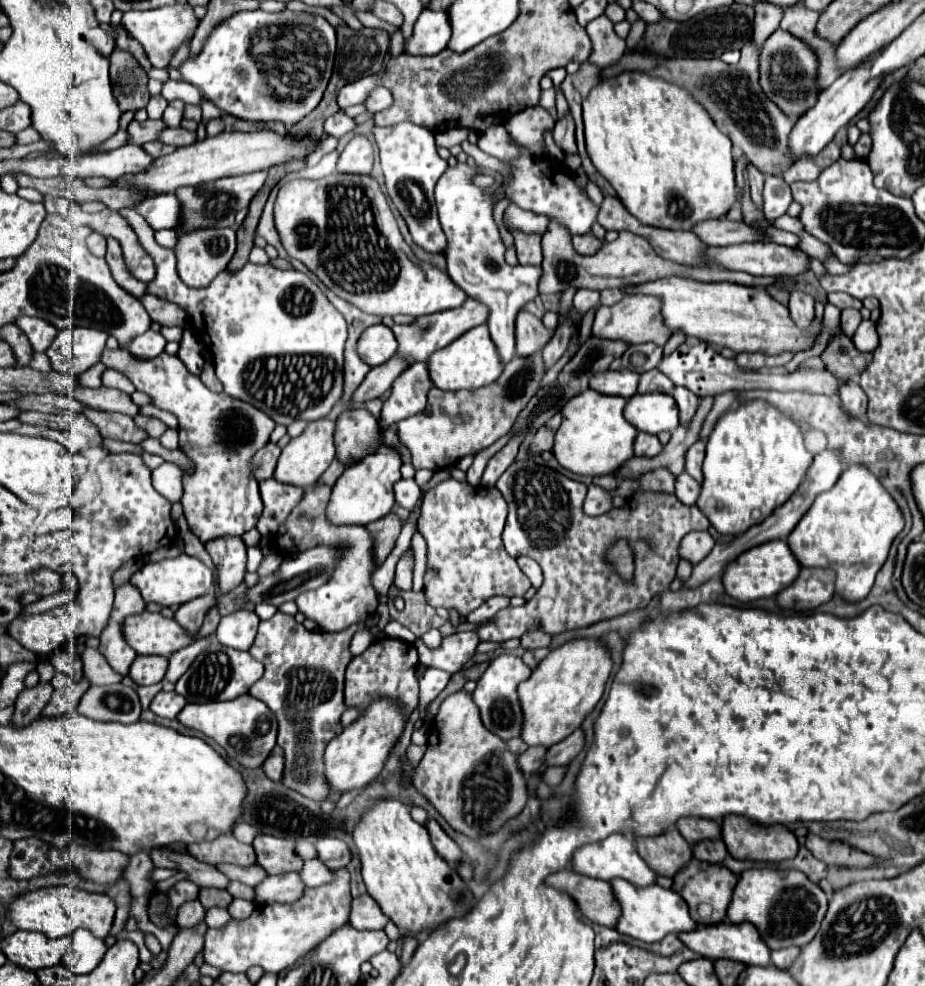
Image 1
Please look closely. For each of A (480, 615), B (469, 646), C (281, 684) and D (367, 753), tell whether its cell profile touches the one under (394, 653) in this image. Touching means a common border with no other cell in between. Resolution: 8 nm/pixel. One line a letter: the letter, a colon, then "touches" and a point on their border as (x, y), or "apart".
A: apart
B: touches (417, 652)
C: touches (344, 683)
D: touches (376, 699)

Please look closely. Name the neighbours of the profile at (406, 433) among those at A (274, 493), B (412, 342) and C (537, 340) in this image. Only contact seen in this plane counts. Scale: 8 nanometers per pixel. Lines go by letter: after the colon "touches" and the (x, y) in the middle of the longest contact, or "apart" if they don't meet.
A: apart
B: apart
C: touches (527, 355)

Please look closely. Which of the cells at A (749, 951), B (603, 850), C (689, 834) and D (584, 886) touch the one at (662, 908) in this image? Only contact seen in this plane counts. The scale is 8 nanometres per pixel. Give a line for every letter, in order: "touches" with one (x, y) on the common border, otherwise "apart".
A: touches (688, 930)
B: touches (631, 882)
C: apart
D: touches (617, 902)

